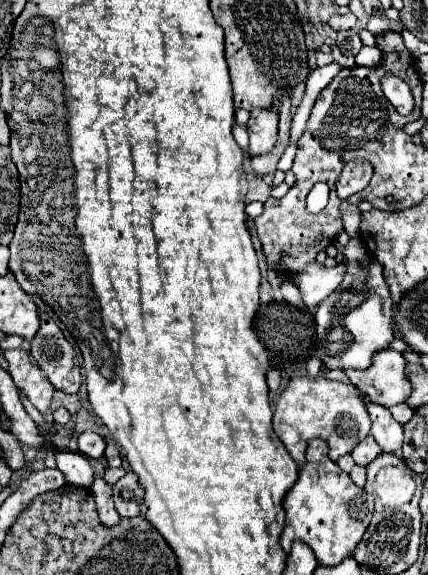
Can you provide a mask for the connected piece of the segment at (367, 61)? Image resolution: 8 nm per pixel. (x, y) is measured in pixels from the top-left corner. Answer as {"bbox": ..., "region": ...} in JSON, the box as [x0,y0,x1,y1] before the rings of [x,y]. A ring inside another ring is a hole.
{"bbox":[355,46,385,68],"region":[[[363,46],[359,50],[359,54],[355,56],[355,62],[359,66],[367,66],[367,68],[379,68],[385,60],[385,52],[381,48],[369,48],[369,46]]]}

